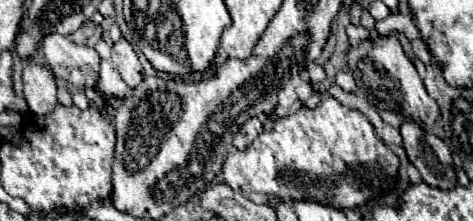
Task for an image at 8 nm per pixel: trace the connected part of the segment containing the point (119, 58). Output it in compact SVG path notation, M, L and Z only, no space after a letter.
M121 39L119 43L113 45L111 61L113 61L113 67L119 71L119 75L123 77L123 81L129 87L137 87L143 81L143 67L141 67L139 57L129 41Z

